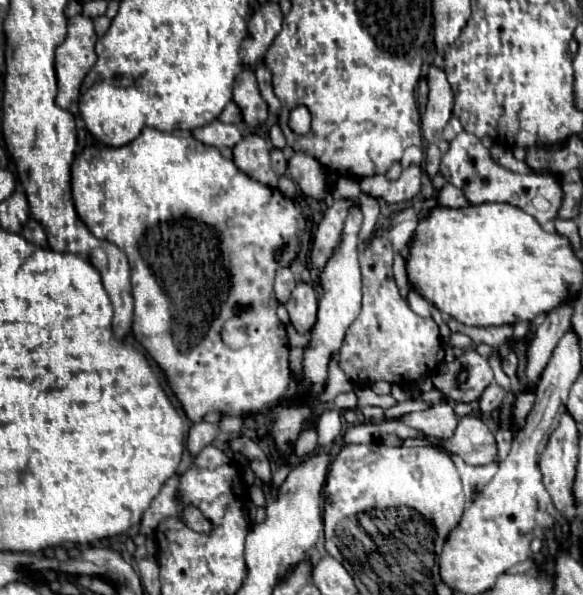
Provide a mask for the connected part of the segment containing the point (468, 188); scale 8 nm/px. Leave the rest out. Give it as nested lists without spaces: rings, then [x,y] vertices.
[[[468,132],[458,134],[450,142],[450,150],[442,156],[442,176],[446,182],[456,186],[464,198],[470,204],[482,204],[482,202],[506,202],[514,204],[540,222],[541,225],[555,219],[561,208],[564,193],[560,180],[552,178],[549,174],[516,174],[500,166],[490,150],[474,136]]]

